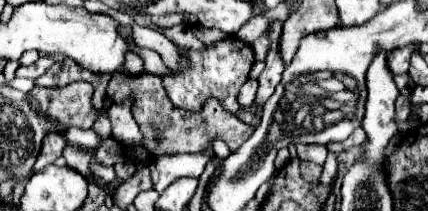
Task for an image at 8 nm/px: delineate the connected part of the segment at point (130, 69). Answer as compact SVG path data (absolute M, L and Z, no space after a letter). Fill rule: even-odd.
M132 52L132 54L128 54L128 60L126 60L126 64L124 64L124 68L120 70L122 74L142 74L144 72L144 64L142 64L142 60Z

